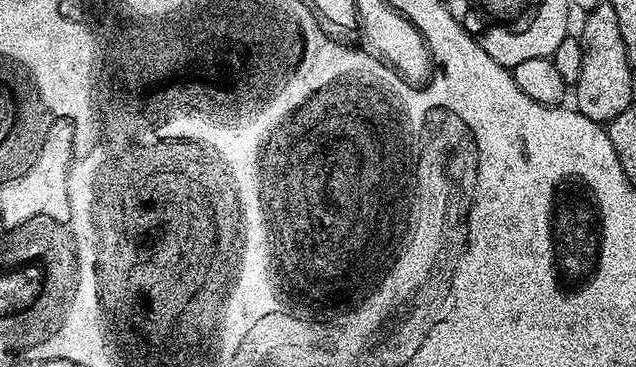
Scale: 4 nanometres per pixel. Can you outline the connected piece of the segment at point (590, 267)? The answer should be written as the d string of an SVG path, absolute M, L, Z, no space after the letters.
M567 174L550 192L550 213L546 216L546 233L550 248L550 268L554 268L554 285L564 298L582 292L598 276L601 248L605 243L605 223L598 192L590 188L580 174Z

